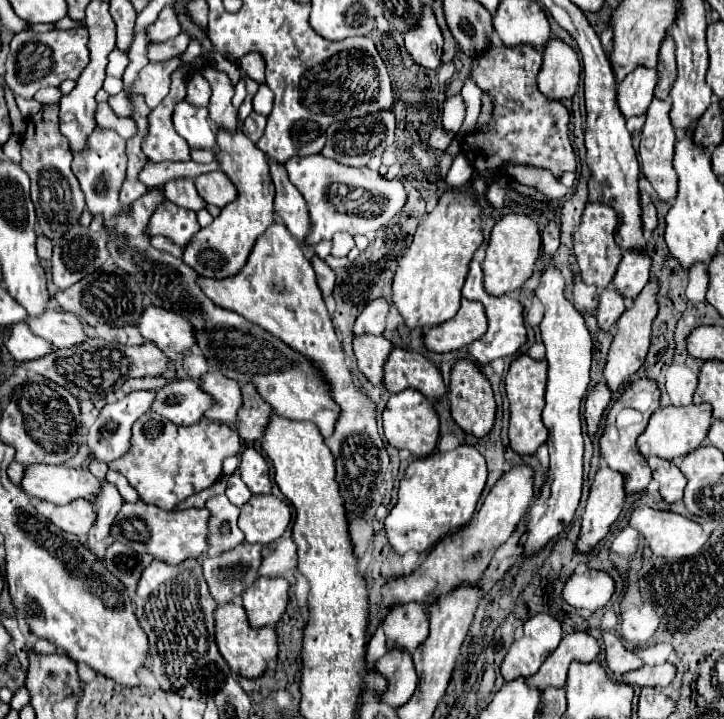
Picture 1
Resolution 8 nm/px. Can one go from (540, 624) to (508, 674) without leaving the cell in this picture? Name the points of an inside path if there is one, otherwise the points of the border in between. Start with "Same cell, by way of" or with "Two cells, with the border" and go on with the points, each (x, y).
Same cell, by way of (535, 644), (508, 668)

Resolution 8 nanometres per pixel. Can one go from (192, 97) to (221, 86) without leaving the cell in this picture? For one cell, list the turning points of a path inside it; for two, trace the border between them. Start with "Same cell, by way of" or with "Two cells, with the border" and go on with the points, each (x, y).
Two cells, with the border (199, 68), (202, 73), (202, 76), (206, 78), (211, 88), (211, 98), (208, 107)

